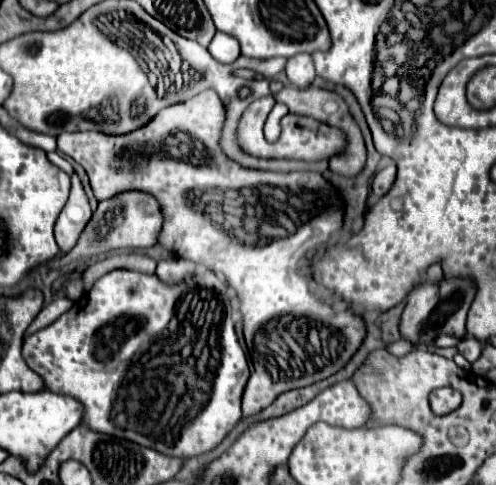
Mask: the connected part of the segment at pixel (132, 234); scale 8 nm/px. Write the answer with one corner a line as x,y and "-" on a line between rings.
129,190
129,192
117,194
115,198
107,198
107,200
99,202
99,206
97,206
91,222
83,230
77,246
67,256
53,262
53,266
61,268
63,264
77,260
79,256
87,258
87,256
93,256
99,252
107,252
109,248
111,250
115,250
115,248
149,248
149,246
157,244
161,226
163,226
163,212
161,212
157,198
153,198
153,194
139,192
139,190

